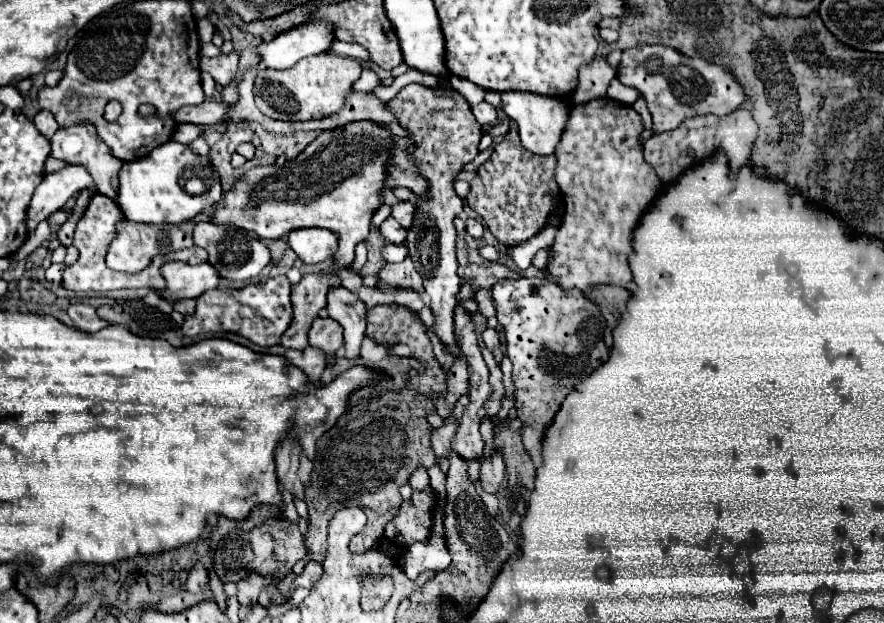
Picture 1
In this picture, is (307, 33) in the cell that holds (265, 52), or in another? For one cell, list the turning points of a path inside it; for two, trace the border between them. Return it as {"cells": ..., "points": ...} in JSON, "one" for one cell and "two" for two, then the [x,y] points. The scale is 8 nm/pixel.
{"cells":"one","points":[[299,46]]}

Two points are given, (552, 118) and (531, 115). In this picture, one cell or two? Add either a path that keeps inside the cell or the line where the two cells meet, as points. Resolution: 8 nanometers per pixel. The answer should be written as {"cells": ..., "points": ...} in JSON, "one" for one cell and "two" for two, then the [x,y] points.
{"cells":"one","points":[[541,119]]}

